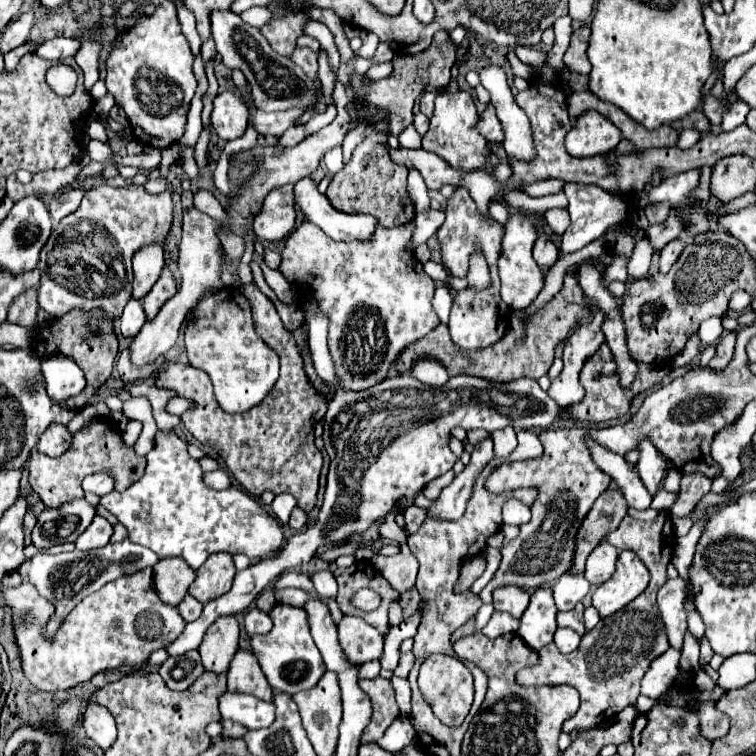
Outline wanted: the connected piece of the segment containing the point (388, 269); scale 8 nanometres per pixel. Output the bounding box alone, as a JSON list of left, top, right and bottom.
[278,221,440,391]

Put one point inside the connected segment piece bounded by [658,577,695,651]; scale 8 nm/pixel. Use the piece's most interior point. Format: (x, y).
(671, 598)

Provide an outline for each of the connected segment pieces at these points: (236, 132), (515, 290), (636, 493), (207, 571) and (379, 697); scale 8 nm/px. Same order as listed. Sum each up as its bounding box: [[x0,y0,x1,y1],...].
[[212,91,248,141],[500,213,544,309],[586,441,652,511],[188,553,236,603],[360,677,400,743]]

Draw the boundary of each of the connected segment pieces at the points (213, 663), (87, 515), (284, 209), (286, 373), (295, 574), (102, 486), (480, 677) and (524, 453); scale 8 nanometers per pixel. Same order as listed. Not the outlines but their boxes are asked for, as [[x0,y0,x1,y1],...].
[[198,615,240,673],[32,499,94,549],[254,185,294,241],[156,283,326,513],[276,571,316,595],[82,475,114,497],[462,661,488,719],[504,431,542,463]]

